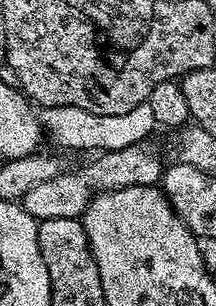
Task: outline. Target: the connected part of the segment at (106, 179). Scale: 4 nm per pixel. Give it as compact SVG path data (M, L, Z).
M143 145L109 149L100 152L96 157L99 158L81 169L75 169L72 173L60 172L58 177L47 179L45 183L37 183L37 187L29 187L29 191L25 191L21 198L23 210L38 222L62 217L82 218L84 210L96 193L107 193L110 189L124 189L134 185L158 186L160 184L159 161Z

